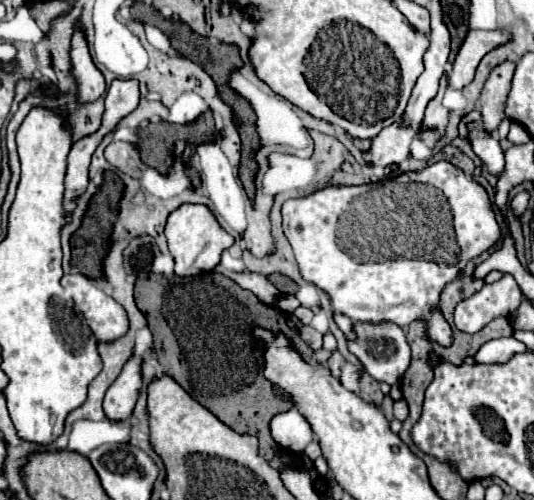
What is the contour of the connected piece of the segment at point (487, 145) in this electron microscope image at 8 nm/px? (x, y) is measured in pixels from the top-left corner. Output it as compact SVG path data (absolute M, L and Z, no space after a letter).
M469 121L467 129L475 155L487 165L493 175L499 175L503 171L503 149L499 147L499 141L481 131L481 121Z

